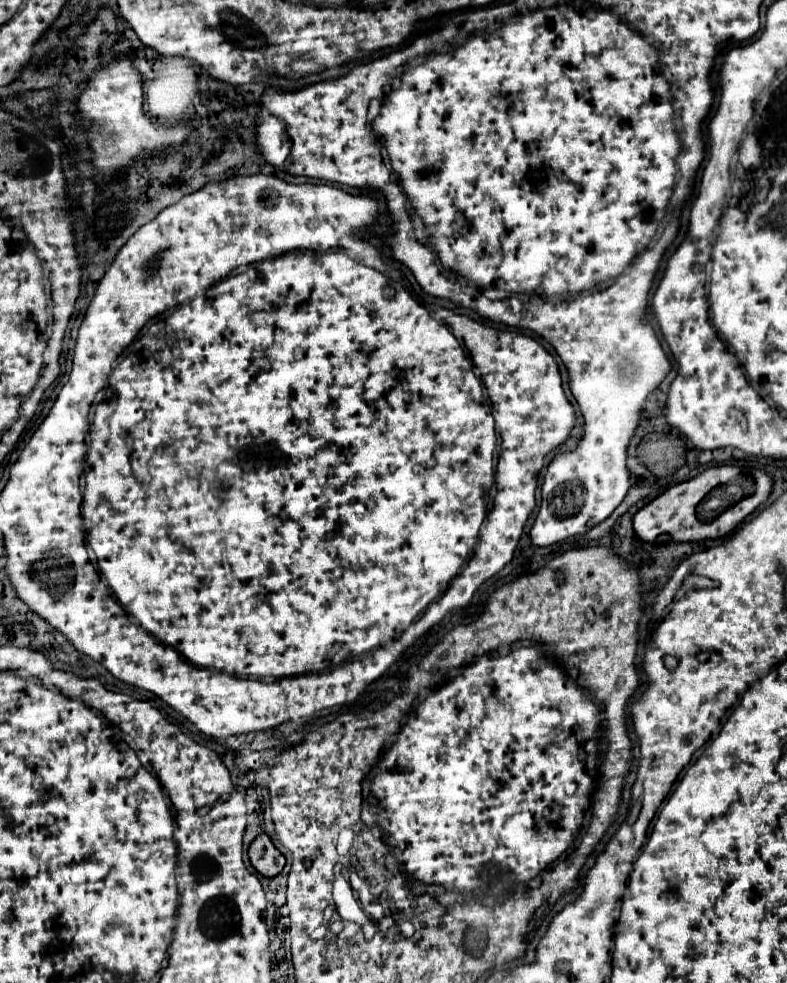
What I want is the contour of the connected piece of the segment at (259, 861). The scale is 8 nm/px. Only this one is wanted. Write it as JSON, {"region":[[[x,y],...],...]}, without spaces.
{"region":[[[261,833],[259,837],[255,837],[255,841],[249,847],[249,859],[251,865],[263,875],[263,877],[275,877],[281,873],[283,865],[285,865],[285,857],[281,855],[281,851],[273,845],[271,837]]]}

